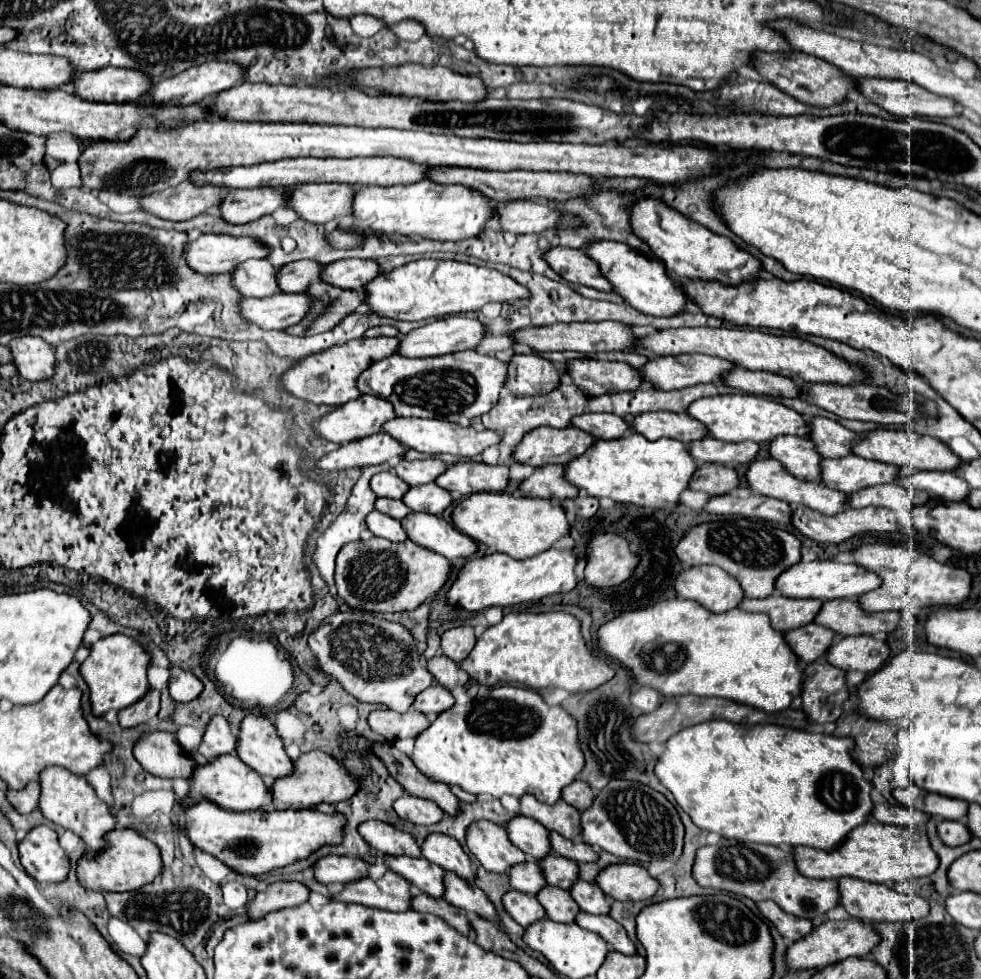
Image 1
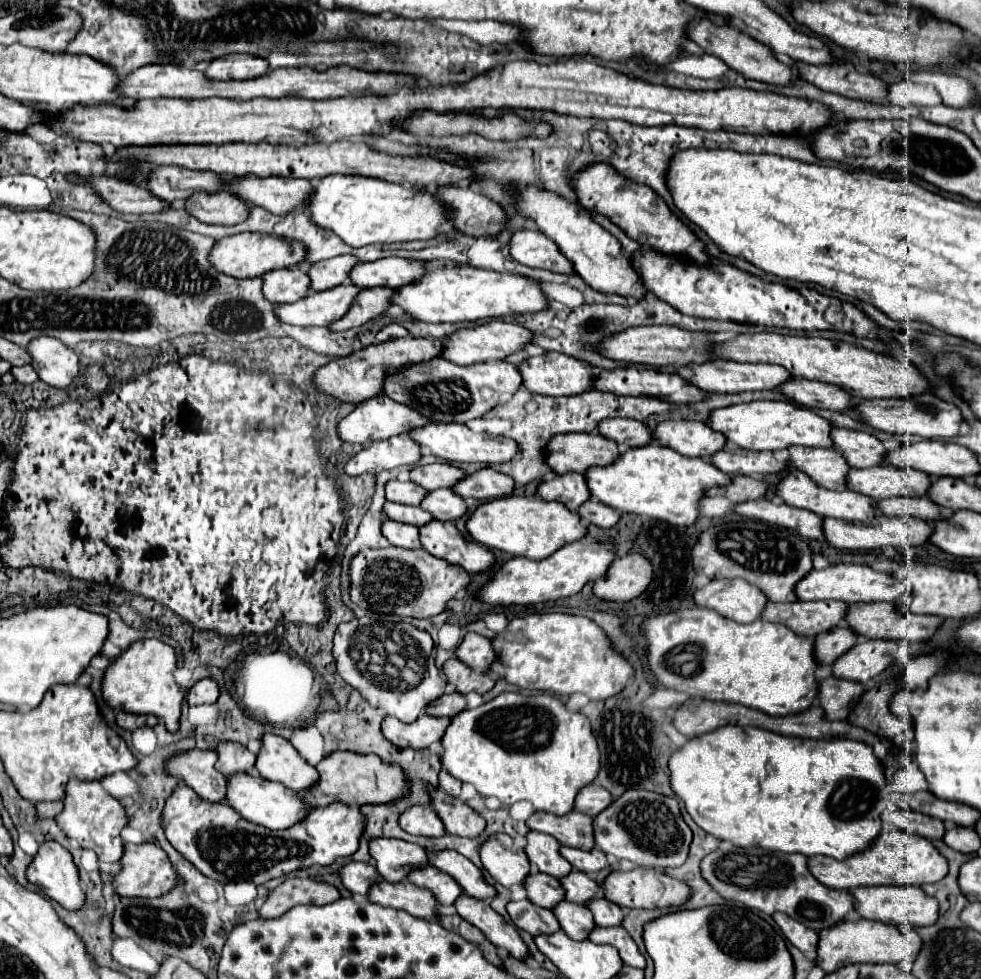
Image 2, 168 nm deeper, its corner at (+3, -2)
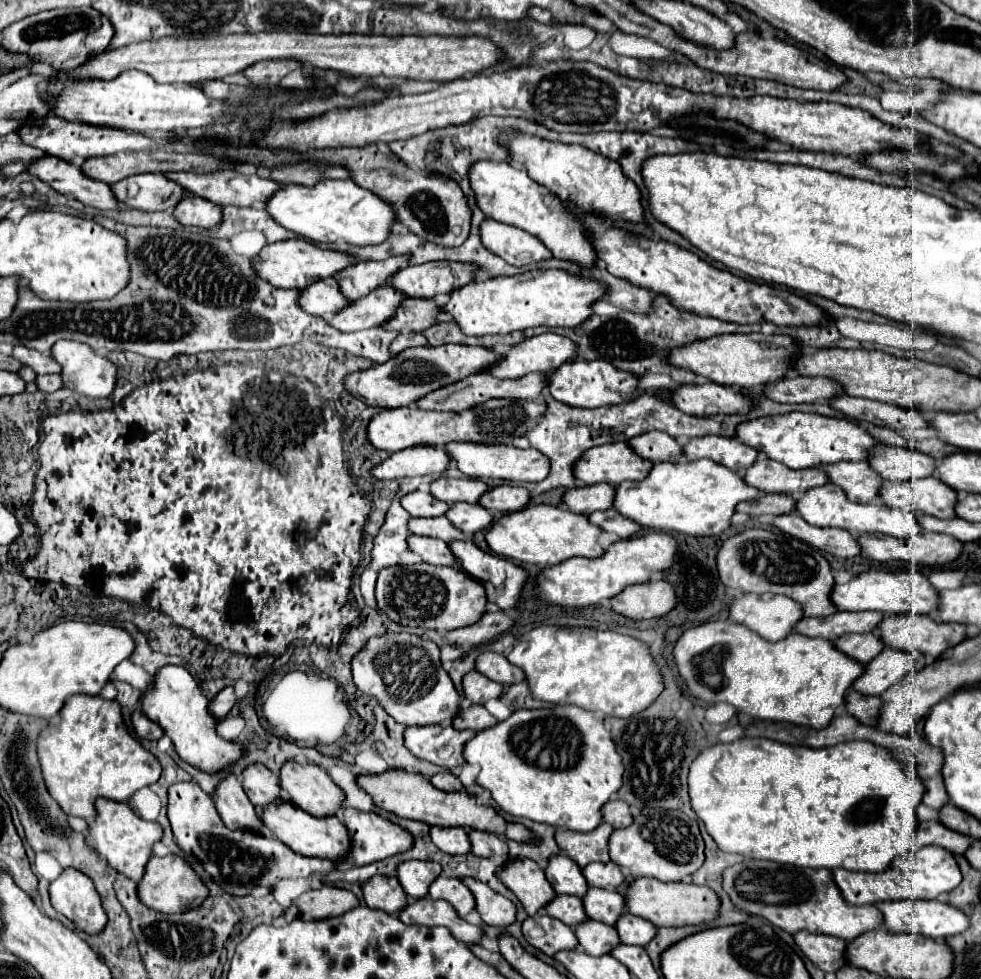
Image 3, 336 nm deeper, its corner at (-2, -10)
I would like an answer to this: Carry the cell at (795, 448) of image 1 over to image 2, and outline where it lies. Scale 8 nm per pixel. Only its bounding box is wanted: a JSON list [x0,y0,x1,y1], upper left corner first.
[790,448,848,490]

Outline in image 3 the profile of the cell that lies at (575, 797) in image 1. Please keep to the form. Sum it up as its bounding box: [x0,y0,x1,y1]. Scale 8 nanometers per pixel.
[603,800,631,828]

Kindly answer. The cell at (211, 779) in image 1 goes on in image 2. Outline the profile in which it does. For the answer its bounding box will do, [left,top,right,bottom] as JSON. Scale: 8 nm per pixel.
[226,774,310,830]

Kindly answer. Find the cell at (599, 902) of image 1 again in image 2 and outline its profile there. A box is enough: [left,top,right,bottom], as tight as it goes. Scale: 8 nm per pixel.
[588,898,624,926]

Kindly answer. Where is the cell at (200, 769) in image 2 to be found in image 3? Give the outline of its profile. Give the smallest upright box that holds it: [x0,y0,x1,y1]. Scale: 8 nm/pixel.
[213,774,265,834]

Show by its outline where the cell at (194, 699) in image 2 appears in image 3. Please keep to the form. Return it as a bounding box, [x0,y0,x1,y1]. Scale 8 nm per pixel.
[209,686,237,718]

